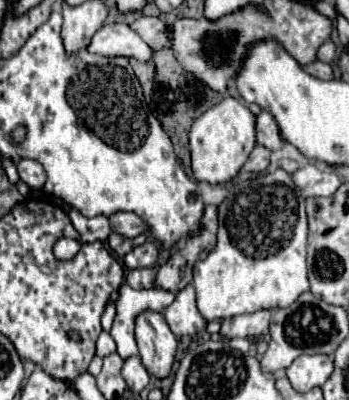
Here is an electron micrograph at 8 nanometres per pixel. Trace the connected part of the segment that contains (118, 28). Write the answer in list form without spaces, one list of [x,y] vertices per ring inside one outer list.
[[[113,23],[113,25],[103,25],[87,45],[89,53],[105,55],[105,57],[135,57],[139,61],[149,61],[153,51],[151,47],[135,33],[129,29],[125,23]]]

